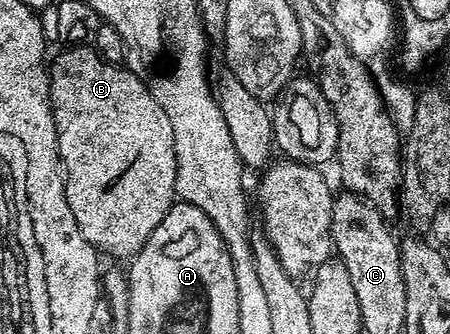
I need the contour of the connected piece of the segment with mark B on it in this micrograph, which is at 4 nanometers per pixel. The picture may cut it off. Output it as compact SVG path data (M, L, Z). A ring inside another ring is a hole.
M66 47L63 53L51 60L48 65L48 80L50 82L50 108L54 111L54 126L58 136L58 159L66 182L66 198L68 207L72 207L72 215L76 219L78 233L84 236L87 246L114 257L131 258L142 249L144 243L160 227L160 219L168 215L168 211L176 204L174 184L176 183L177 165L176 151L173 150L172 124L168 115L153 99L146 83L134 73L130 67L121 64L110 64L97 51L90 47Z

